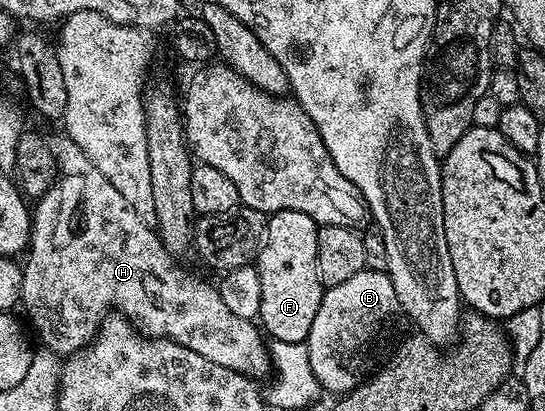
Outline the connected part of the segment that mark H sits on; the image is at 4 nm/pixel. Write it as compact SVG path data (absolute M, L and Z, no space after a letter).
M71 145L71 146L69 146L69 147L70 147L70 148L69 148L69 149L68 149L68 151L63 151L63 152L62 152L62 151L61 151L61 150L60 150L60 151L59 151L59 152L58 152L58 155L57 155L57 171L58 171L58 174L59 174L59 176L58 176L58 178L56 178L56 181L55 181L55 184L53 184L53 186L51 186L51 188L50 188L50 189L49 189L49 190L48 190L48 191L45 191L45 192L43 192L43 194L42 194L42 195L40 195L40 196L38 196L38 199L37 199L37 202L36 202L36 203L39 203L39 204L37 204L37 205L36 205L36 207L35 207L35 204L34 204L34 207L33 207L33 222L32 222L32 224L31 224L31 242L30 242L30 244L29 244L29 250L28 250L28 251L27 251L27 252L26 252L26 255L25 255L25 258L27 258L27 263L26 263L26 262L24 262L24 263L23 263L23 264L22 264L22 268L23 268L23 280L22 280L22 281L21 281L21 307L24 307L24 309L25 309L25 310L27 310L27 315L28 315L28 316L27 316L27 315L26 315L26 318L27 318L27 319L28 319L28 320L29 320L29 323L30 323L30 319L29 319L29 318L31 318L31 323L32 323L32 324L31 324L31 323L30 323L30 326L31 326L31 327L32 327L32 328L33 328L33 331L34 331L34 327L33 327L33 326L35 326L35 331L36 331L36 332L35 332L35 331L34 331L34 334L35 334L35 335L36 335L36 336L37 336L37 339L38 339L38 335L37 335L37 334L39 334L39 339L40 339L40 341L41 341L41 342L43 342L43 343L40 343L40 344L42 344L42 346L43 346L43 347L44 347L44 348L47 348L47 349L48 349L48 350L50 350L50 351L53 351L53 352L55 352L55 354L56 354L56 355L58 355L58 356L60 356L60 357L66 357L66 356L69 356L69 355L73 355L73 354L75 354L75 352L77 352L77 351L80 351L80 350L81 350L81 348L83 348L83 347L86 347L86 346L87 346L87 344L88 344L88 343L90 343L90 342L91 342L91 340L92 340L92 339L94 339L94 337L95 337L95 335L96 335L96 333L97 333L97 332L98 332L98 331L99 331L99 324L100 324L100 323L102 323L102 322L103 322L103 320L104 320L104 318L105 318L105 316L106 316L106 315L107 315L107 314L108 314L108 312L110 312L110 311L111 311L111 310L112 310L112 307L111 307L111 303L116 303L116 305L117 305L117 306L119 306L119 307L124 307L124 309L123 309L123 308L119 308L119 309L122 309L122 310L123 310L123 311L124 311L124 312L126 312L126 314L127 314L127 315L128 315L128 316L130 316L130 318L131 318L131 319L132 319L132 320L135 320L135 321L138 321L138 322L139 322L139 323L140 323L140 324L142 324L142 326L143 326L143 327L144 327L144 328L147 328L147 327L152 327L152 329L153 329L153 330L155 330L155 331L152 331L152 332L154 332L154 334L155 334L155 335L156 335L156 336L159 336L159 337L166 337L166 338L168 338L168 339L172 339L172 340L174 340L174 342L175 342L175 343L180 343L180 344L181 344L181 345L185 345L185 346L186 346L186 347L192 347L192 349L194 349L194 351L196 351L196 352L197 352L197 353L201 353L201 357L205 357L205 358L206 358L206 359L208 359L208 360L209 360L209 361L213 361L213 362L214 362L214 363L216 363L216 364L217 364L217 365L221 365L221 366L222 366L222 367L224 367L224 368L225 368L225 369L229 369L229 370L230 370L230 371L236 371L236 372L237 372L237 373L241 373L241 374L242 374L242 375L246 375L246 376L248 376L248 377L250 377L250 378L251 378L251 379L252 379L252 380L255 380L255 381L259 381L259 378L261 378L261 377L262 377L262 375L263 375L263 374L265 374L265 373L266 373L266 371L267 371L267 370L268 370L268 371L269 371L269 372L270 372L270 371L271 371L271 370L272 370L272 367L273 367L273 364L272 364L272 356L271 356L271 353L270 353L270 350L269 350L269 343L268 343L268 340L267 340L267 339L266 339L266 338L265 338L265 335L264 335L264 332L263 332L263 331L262 331L262 330L260 330L260 328L259 328L259 327L258 327L258 326L256 326L256 324L255 324L255 323L254 323L254 322L252 322L252 320L250 320L250 319L246 319L246 318L245 318L245 317L237 317L237 313L233 313L233 309L229 309L229 305L225 305L225 301L221 301L221 297L220 297L220 296L219 296L219 289L218 289L218 286L216 286L216 284L215 284L215 283L214 283L214 282L213 282L213 283L212 283L212 284L211 284L211 283L206 283L206 281L205 281L205 280L203 280L203 279L202 279L202 277L201 277L201 276L199 276L199 275L194 275L194 273L193 273L193 272L191 272L191 271L186 271L186 269L185 269L185 268L183 268L183 267L182 267L182 265L181 265L181 264L179 264L179 263L182 263L182 262L180 262L180 260L179 260L179 259L178 259L178 258L176 258L176 256L173 256L173 255L171 255L171 253L170 253L170 251L169 251L169 249L167 249L167 248L166 248L166 245L164 245L164 244L163 244L163 241L162 241L162 239L160 239L160 237L159 237L159 233L158 233L158 230L156 230L156 228L155 228L155 227L154 227L154 226L152 226L152 224L151 224L151 223L150 223L150 222L148 222L148 220L147 220L147 219L146 219L146 218L144 218L144 216L142 216L142 215L139 215L139 214L137 214L137 212L135 212L135 211L134 211L134 210L133 210L133 208L132 208L132 207L131 207L131 206L130 206L130 205L129 205L129 201L125 201L125 197L121 197L121 193L117 193L117 189L113 189L113 181L109 181L109 177L105 177L105 173L101 173L101 169L97 169L97 168L96 168L96 167L95 167L95 162L93 162L93 160L91 160L91 159L90 159L90 157L88 157L88 155L86 155L86 154L85 154L85 152L83 152L83 150L82 150L82 148L80 148L80 147L78 147L78 146L76 146L76 145Z

